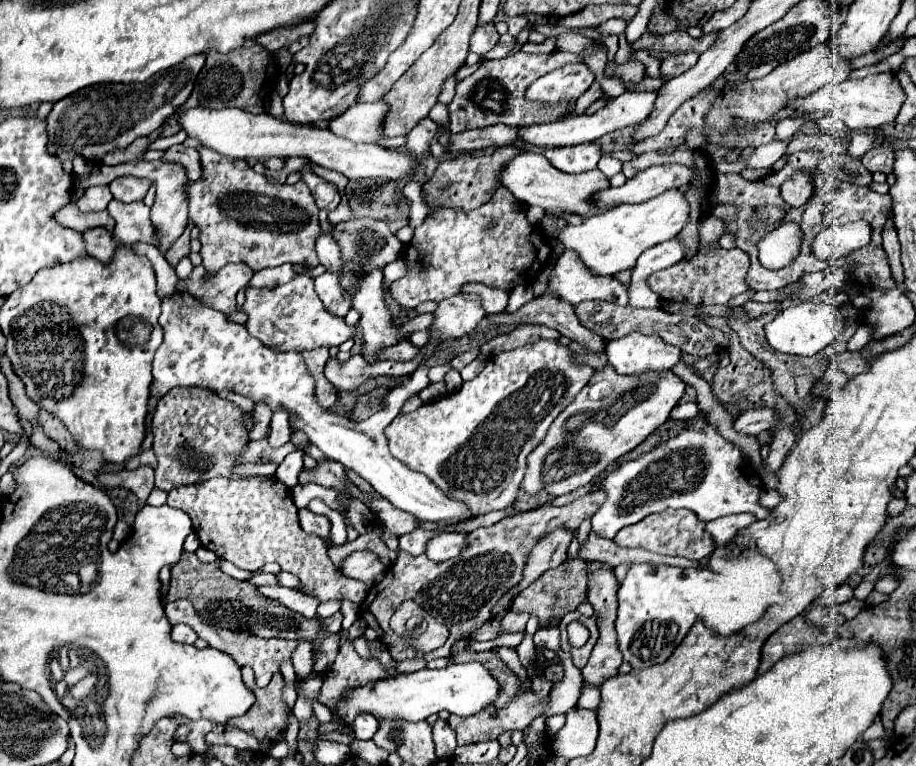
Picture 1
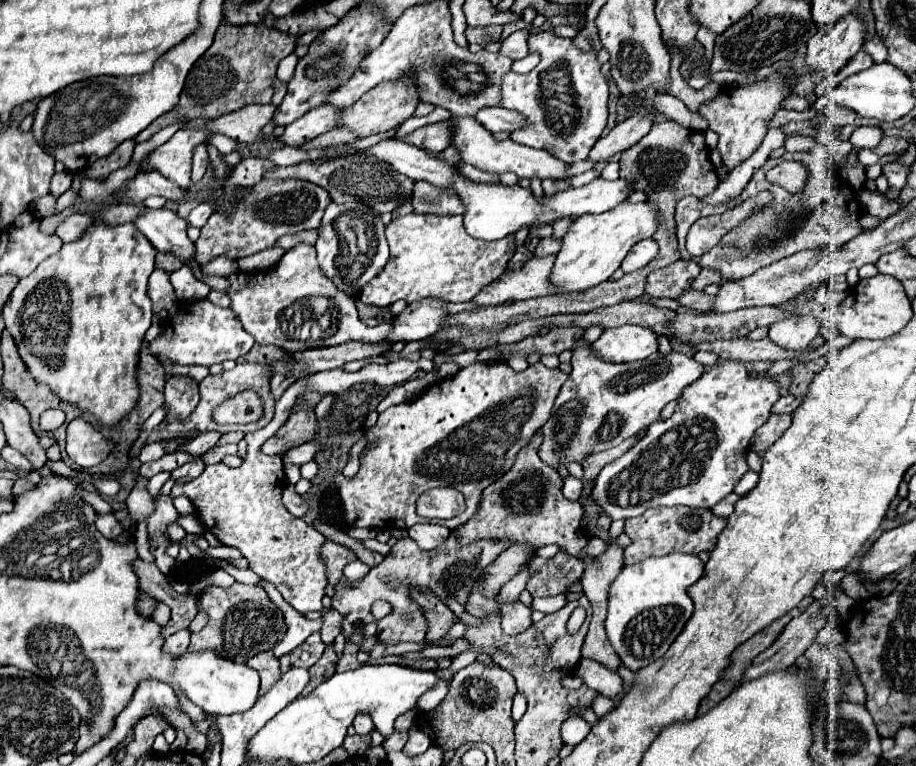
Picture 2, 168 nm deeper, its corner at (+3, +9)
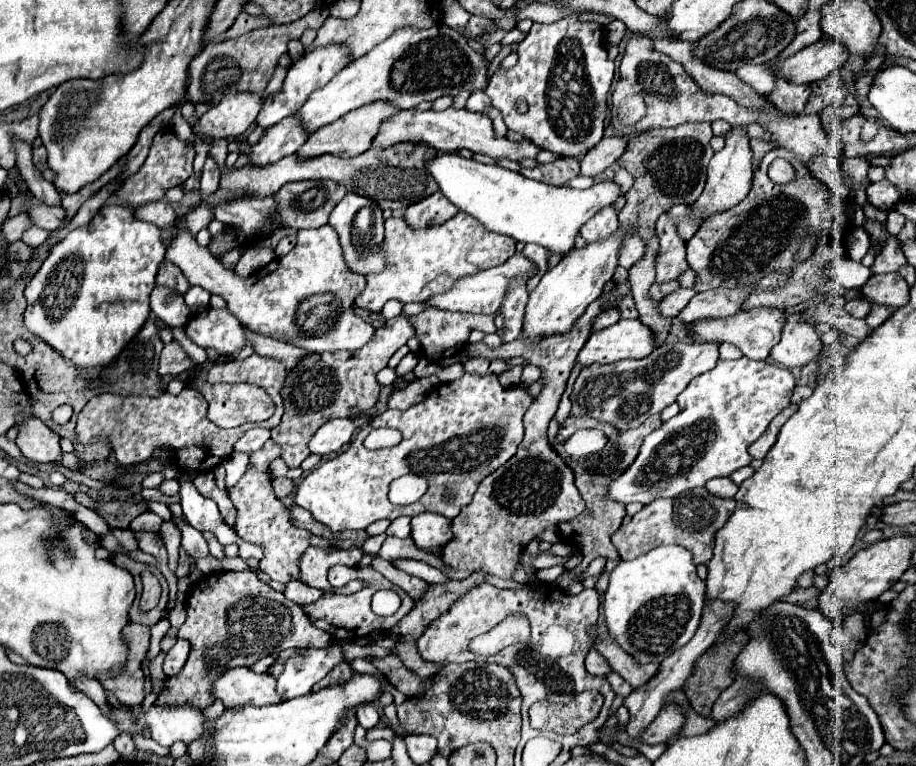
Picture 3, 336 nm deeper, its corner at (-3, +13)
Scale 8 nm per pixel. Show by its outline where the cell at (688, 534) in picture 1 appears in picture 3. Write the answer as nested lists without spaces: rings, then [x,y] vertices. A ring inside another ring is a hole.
[[[695,487],[675,497],[675,503],[677,503],[677,523],[673,521],[673,499],[655,499],[649,505],[645,505],[639,513],[635,513],[627,525],[621,525],[611,535],[611,541],[617,547],[621,559],[635,559],[661,545],[681,545],[693,553],[695,565],[701,563],[707,565],[711,561],[715,533],[727,523],[731,513],[739,507],[739,501],[721,499],[707,493],[705,487]]]

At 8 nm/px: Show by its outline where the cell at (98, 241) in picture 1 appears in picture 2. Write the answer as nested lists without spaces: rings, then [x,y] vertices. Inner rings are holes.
[[[75,213],[71,217],[67,217],[59,227],[57,227],[57,235],[61,237],[63,243],[69,243],[69,241],[77,241],[91,225],[95,225],[95,219],[91,215],[85,215],[85,213]]]

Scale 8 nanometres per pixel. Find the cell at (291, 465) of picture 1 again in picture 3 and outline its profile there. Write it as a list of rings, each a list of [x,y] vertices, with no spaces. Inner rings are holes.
[[[331,419],[331,421],[327,421],[309,441],[311,453],[329,455],[329,453],[341,451],[343,445],[347,445],[351,441],[351,435],[355,433],[355,429],[361,423],[363,423],[361,419]]]

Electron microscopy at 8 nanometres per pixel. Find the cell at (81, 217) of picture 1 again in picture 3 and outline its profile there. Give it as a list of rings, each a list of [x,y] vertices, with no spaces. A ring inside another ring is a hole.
[[[155,201],[155,203],[147,203],[143,207],[139,207],[135,211],[135,217],[139,217],[141,221],[149,221],[153,225],[157,225],[159,229],[167,229],[171,227],[175,221],[175,211],[167,201]]]

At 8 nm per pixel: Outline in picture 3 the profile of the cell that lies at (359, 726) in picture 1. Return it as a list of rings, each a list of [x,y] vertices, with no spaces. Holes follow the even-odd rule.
[[[369,703],[361,705],[361,707],[357,707],[357,721],[361,727],[371,729],[379,723],[379,711],[375,709],[375,705],[369,705]]]

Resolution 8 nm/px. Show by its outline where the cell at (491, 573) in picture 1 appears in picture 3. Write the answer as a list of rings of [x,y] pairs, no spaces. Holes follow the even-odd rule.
[[[335,565],[335,567],[329,569],[329,581],[347,583],[347,581],[351,581],[351,579],[361,579],[361,581],[365,581],[367,585],[365,585],[361,591],[353,593],[353,595],[323,593],[323,597],[321,597],[319,601],[309,603],[309,605],[303,605],[303,611],[305,611],[305,615],[309,617],[309,621],[311,621],[315,627],[327,631],[327,633],[329,633],[331,637],[335,637],[337,641],[353,641],[353,637],[367,637],[367,635],[373,633],[373,631],[391,629],[391,625],[397,625],[397,621],[399,621],[403,615],[407,615],[407,611],[411,611],[411,607],[413,607],[413,599],[399,587],[390,583],[385,577],[379,575],[373,567],[347,569],[345,565]],[[379,589],[391,589],[391,591],[395,591],[395,593],[401,597],[401,607],[399,607],[399,611],[393,613],[391,617],[379,617],[379,615],[375,615],[375,613],[371,611],[371,597],[373,597],[373,593],[379,591]]]

